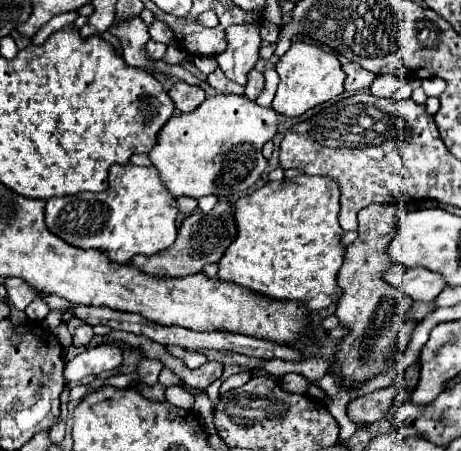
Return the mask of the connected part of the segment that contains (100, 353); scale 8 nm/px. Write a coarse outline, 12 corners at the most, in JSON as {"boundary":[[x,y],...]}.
{"boundary":[[97,345],[65,363],[67,383],[121,365],[117,345]]}

